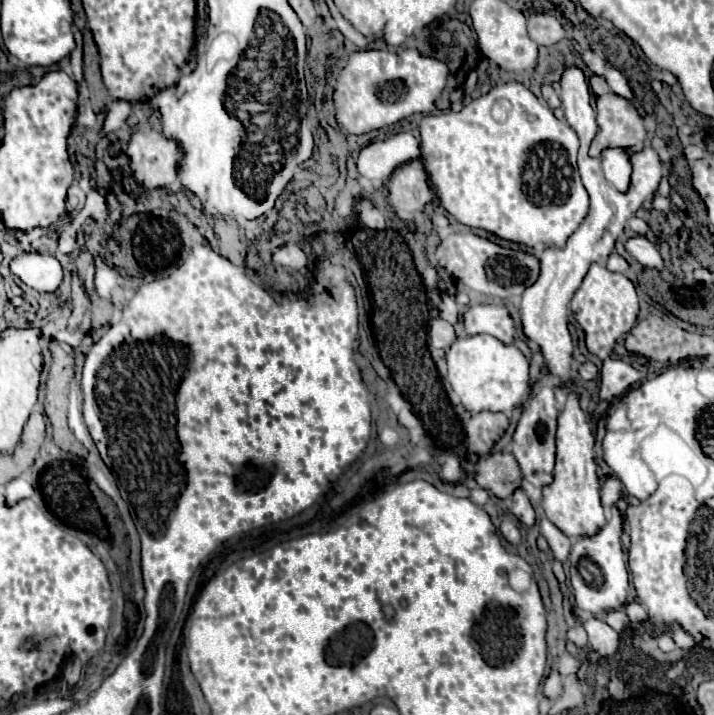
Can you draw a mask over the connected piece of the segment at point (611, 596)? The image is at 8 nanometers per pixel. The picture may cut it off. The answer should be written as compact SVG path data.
M611 505L611 517L609 521L591 537L581 537L571 547L571 585L575 589L575 603L579 609L589 611L593 615L601 611L619 609L627 601L627 589L629 589L629 571L623 555L621 535L625 531L627 517L619 511L617 505Z

